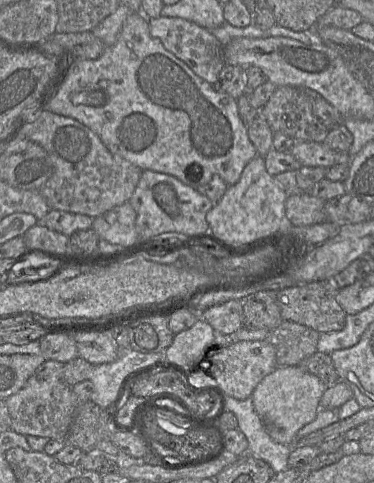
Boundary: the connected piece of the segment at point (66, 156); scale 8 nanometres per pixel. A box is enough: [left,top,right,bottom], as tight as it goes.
[17,109,143,217]

